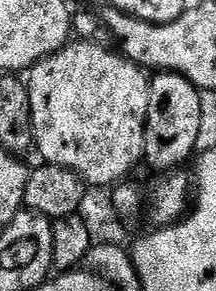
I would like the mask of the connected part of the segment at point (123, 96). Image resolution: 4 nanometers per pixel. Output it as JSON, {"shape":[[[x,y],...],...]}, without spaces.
{"shape":[[[76,40],[28,69],[35,152],[42,156],[40,159],[44,163],[76,173],[86,185],[93,187],[94,184],[97,188],[105,188],[108,184],[117,186],[129,178],[137,163],[140,165],[145,159],[145,127],[151,80],[146,69],[132,60],[126,60],[120,51],[92,44],[89,40]]]}

